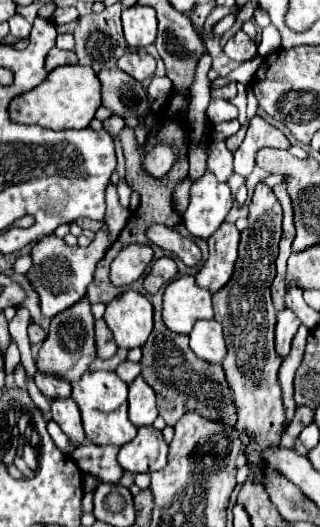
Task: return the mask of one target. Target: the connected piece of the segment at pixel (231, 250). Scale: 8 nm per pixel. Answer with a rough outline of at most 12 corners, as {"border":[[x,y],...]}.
{"border":[[224,222],[208,238],[198,286],[218,292],[234,272],[240,232]]}

